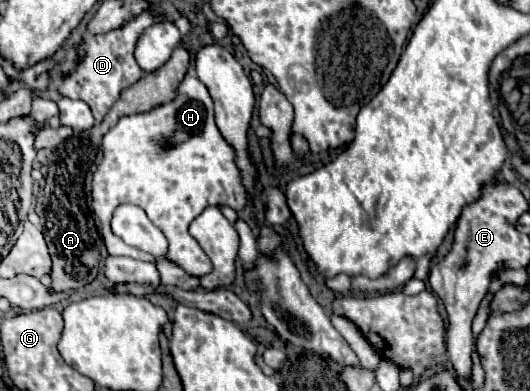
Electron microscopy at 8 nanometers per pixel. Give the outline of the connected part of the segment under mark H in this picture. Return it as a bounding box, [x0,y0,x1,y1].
[92,75,246,277]

